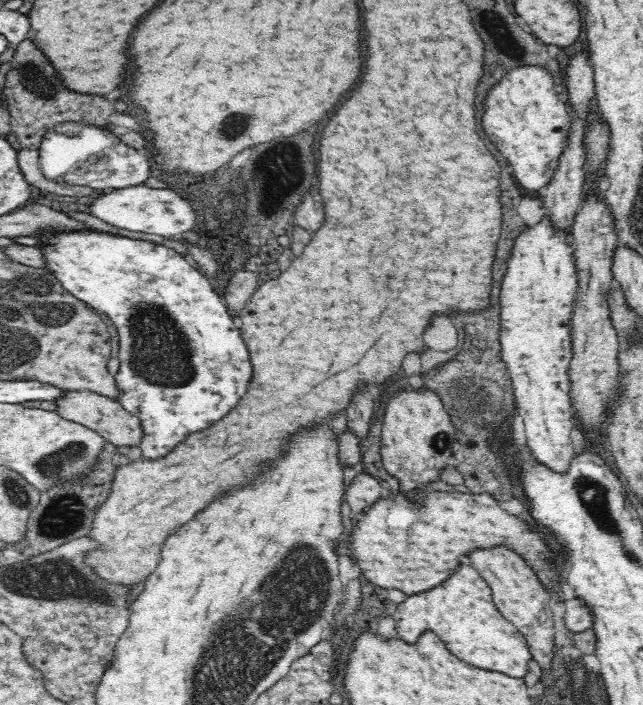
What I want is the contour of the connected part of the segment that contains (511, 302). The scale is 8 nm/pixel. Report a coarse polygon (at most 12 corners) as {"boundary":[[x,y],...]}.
{"boundary":[[548,214],[515,238],[501,358],[527,448],[574,456],[573,245]]}

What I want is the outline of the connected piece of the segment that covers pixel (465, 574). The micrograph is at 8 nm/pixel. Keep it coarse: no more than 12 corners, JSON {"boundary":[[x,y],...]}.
{"boundary":[[472,566],[392,617],[469,665],[523,678],[533,656]]}

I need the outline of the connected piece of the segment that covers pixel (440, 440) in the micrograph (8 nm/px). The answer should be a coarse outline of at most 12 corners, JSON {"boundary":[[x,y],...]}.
{"boundary":[[435,391],[386,404],[381,459],[410,496],[453,455],[457,434]]}

